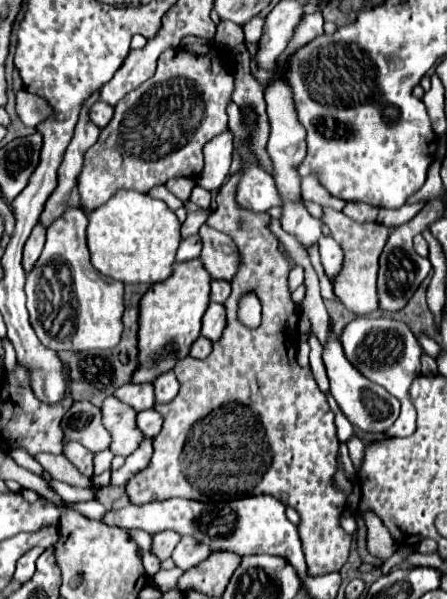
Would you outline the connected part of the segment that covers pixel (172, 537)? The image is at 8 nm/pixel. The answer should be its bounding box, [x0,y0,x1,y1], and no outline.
[152,530,180,560]

